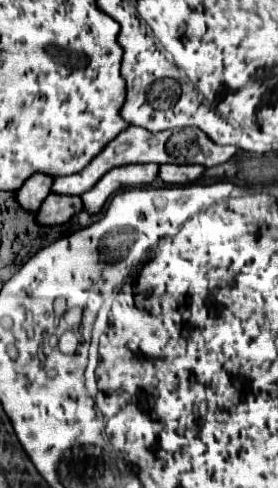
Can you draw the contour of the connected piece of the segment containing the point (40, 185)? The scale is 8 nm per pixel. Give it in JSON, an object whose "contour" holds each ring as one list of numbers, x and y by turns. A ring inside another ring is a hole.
{"contour":[[31,176,25,180,25,184,17,190,17,204,27,210,27,212,37,212,39,204,47,198,49,194,49,188,51,188,51,178,49,176]]}

